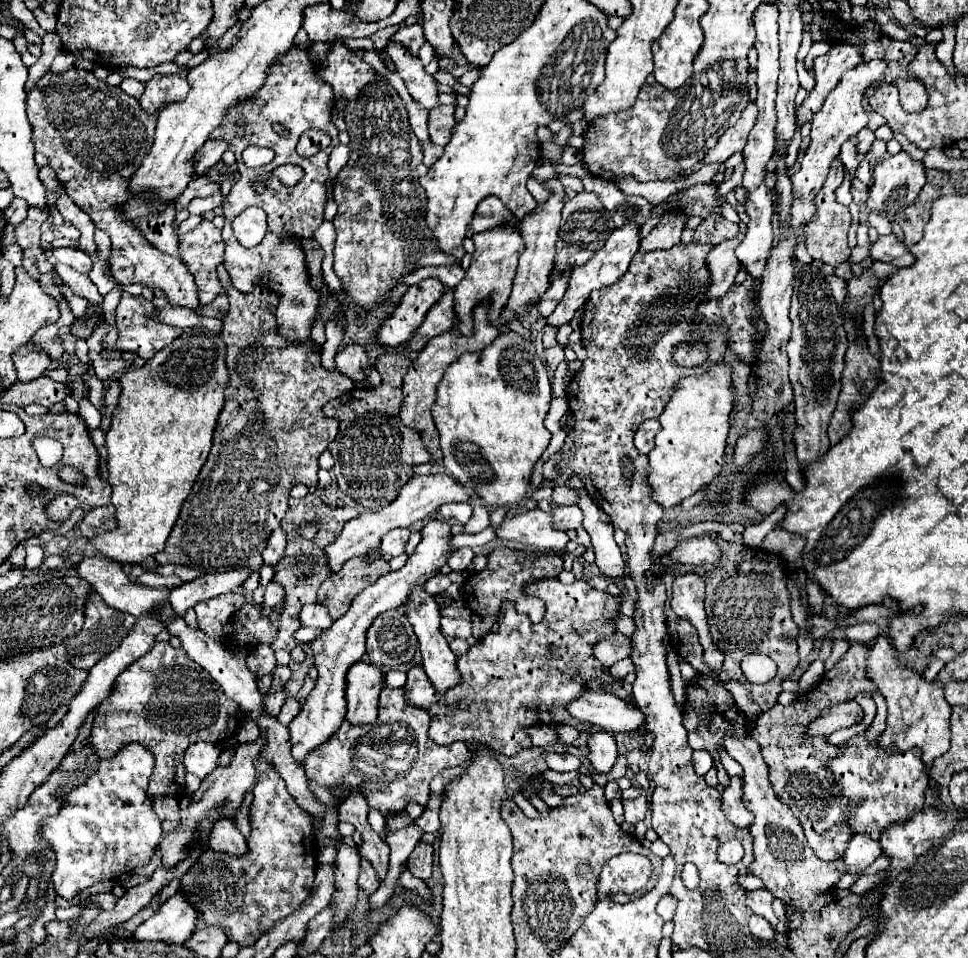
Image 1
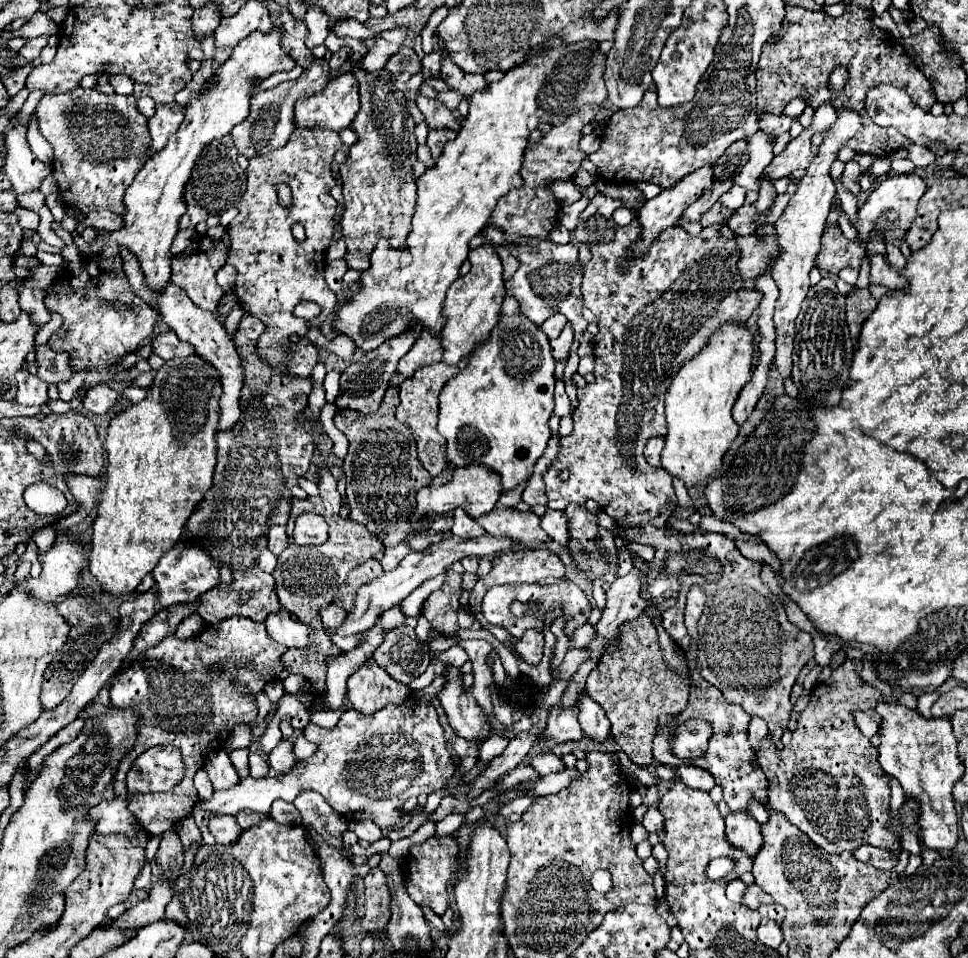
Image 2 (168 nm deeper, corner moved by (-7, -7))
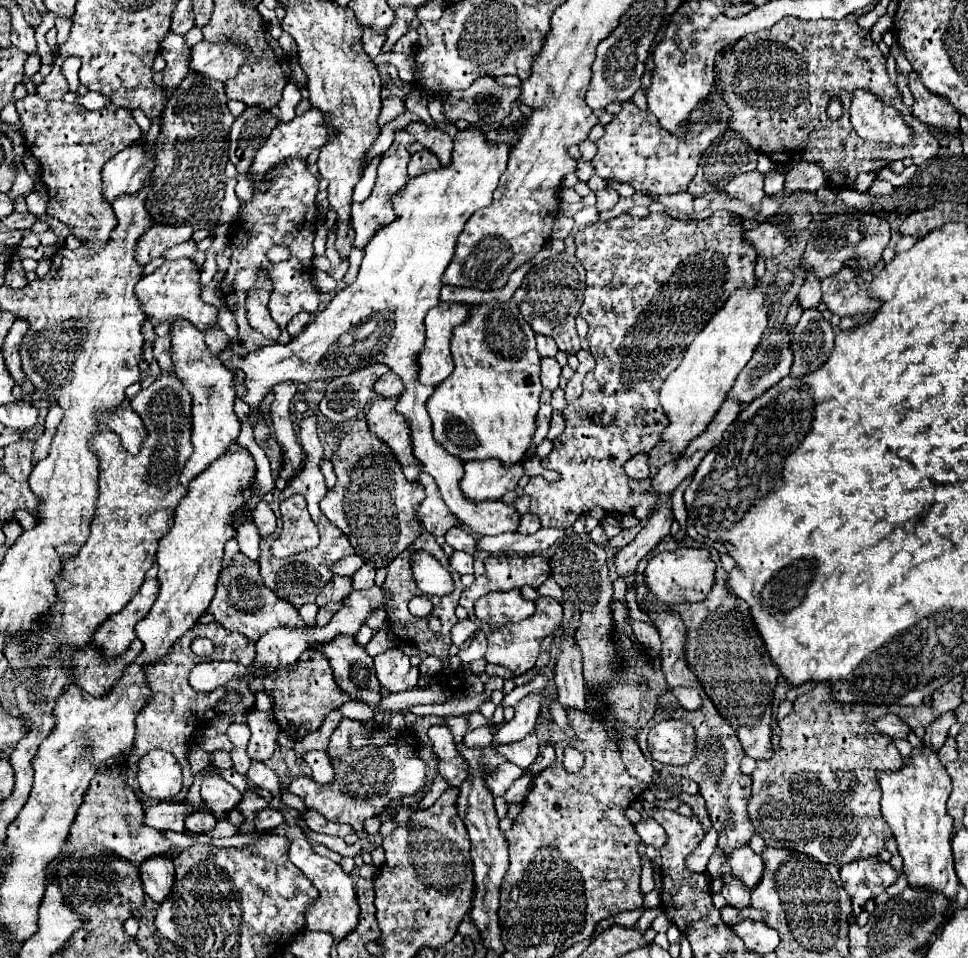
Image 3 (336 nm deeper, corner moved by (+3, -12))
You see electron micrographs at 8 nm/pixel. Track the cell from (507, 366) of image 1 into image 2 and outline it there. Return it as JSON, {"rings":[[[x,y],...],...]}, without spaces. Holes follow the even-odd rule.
{"rings":[[[522,313],[512,317],[500,315],[490,341],[476,345],[468,365],[454,375],[440,391],[438,431],[448,441],[448,461],[454,467],[482,465],[500,477],[502,493],[518,487],[532,477],[536,461],[544,455],[550,439],[548,419],[554,411],[554,357],[550,355],[548,337],[538,325]]]}

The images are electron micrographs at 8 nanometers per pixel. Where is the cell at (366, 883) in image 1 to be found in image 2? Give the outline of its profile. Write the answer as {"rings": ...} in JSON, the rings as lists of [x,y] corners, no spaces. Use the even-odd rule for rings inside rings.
{"rings":[[[374,867],[366,877],[366,903],[362,913],[362,929],[366,933],[378,933],[386,927],[390,919],[390,891],[386,887],[386,877],[382,875],[380,867]]]}

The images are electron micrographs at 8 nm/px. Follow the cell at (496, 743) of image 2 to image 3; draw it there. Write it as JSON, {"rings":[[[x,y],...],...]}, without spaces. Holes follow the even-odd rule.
{"rings":[[[538,694],[524,696],[514,706],[514,718],[500,728],[496,740],[516,742],[516,740],[526,738],[528,734],[532,734],[536,718],[538,718],[538,712],[540,712],[540,706],[542,706],[542,696],[538,696]]]}

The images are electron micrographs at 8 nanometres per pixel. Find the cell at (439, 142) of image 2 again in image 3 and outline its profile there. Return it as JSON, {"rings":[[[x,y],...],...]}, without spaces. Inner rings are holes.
{"rings":[[[422,150],[422,152],[412,154],[410,164],[408,164],[408,176],[414,178],[414,176],[426,174],[436,168],[440,168],[440,164],[436,164],[436,156],[432,156],[432,152],[428,152],[428,150]]]}

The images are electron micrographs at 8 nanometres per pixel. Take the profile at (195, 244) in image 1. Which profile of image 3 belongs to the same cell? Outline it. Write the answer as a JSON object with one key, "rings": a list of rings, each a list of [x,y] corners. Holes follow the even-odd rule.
{"rings":[[[174,260],[174,262],[164,262],[160,268],[156,268],[152,274],[144,276],[136,288],[136,298],[142,304],[142,310],[146,312],[148,318],[154,318],[158,322],[164,320],[176,320],[176,318],[184,318],[188,320],[192,326],[196,326],[206,340],[208,350],[212,352],[212,356],[218,356],[222,350],[228,348],[230,338],[224,334],[224,330],[218,324],[218,308],[216,306],[206,306],[200,298],[200,270],[188,260]]]}

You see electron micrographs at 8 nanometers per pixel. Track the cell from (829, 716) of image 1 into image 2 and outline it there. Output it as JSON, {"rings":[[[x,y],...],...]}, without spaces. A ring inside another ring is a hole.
{"rings":[[[870,709],[870,711],[854,711],[854,723],[862,731],[864,737],[872,737],[878,733],[880,727],[880,715]]]}

